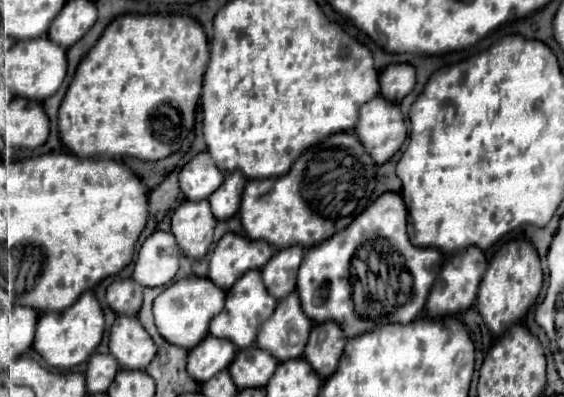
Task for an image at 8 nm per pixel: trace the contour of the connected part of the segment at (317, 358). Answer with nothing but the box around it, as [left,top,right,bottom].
[303,324,347,380]

